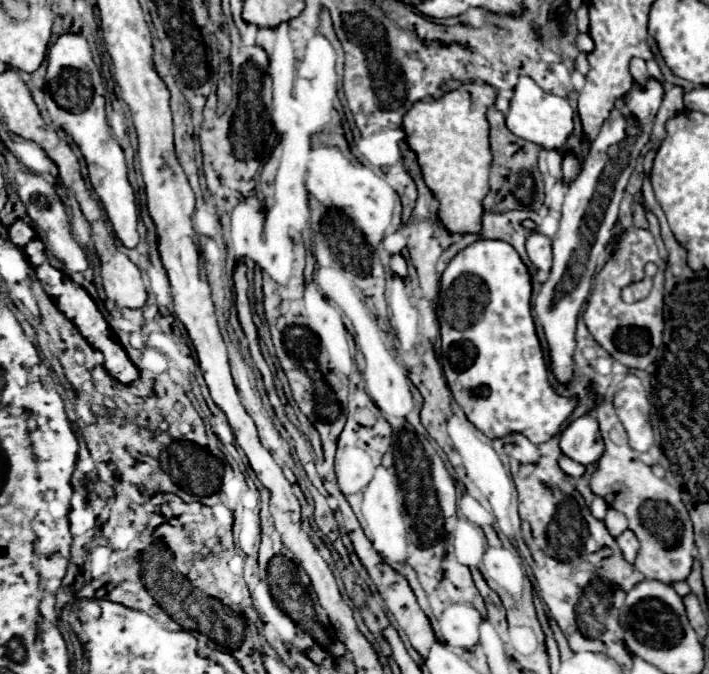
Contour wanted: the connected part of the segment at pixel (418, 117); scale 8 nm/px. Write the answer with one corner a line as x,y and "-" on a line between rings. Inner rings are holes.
465,84
465,88
459,88
455,92
449,92
445,94
443,98
439,100
433,100
433,102
415,102
411,106
411,110
403,116
403,132
405,132
405,140
407,140
407,146
415,152
417,156
417,162
421,166
421,172
423,172
423,180
427,184
427,188
433,192
433,196
439,200
439,220
441,224
451,232
451,234
477,234
481,230
481,216
483,216
483,198
485,194
489,192
489,164
491,164
491,152
489,152
489,122
485,120
485,112
489,106
493,106
495,102
495,90
489,86
489,84

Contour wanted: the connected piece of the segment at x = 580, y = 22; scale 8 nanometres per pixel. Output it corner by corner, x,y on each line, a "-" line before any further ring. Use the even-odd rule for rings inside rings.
583,3
583,6
576,11
577,29
579,32
589,31
589,14
588,5

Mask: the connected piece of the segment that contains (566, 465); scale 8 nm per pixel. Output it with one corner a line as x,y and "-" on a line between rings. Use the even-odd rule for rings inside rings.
559,456
559,468
561,468
565,474
573,476
573,478
579,478
579,476
585,472
585,466
569,460
567,456

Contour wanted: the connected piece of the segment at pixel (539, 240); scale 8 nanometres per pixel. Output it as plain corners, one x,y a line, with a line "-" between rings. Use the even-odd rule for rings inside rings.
531,232
527,236
525,248
527,248
527,256
533,262
533,266
537,270
549,272
551,258
553,258
551,256
551,238
547,238
545,234
539,234
539,232

